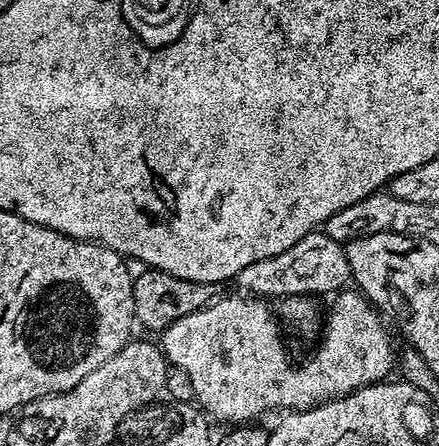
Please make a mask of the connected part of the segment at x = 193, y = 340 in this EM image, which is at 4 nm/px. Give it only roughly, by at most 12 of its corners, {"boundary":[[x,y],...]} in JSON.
{"boundary":[[343,290],[290,364],[266,299],[220,295],[161,334],[208,417],[255,422],[392,375],[384,317]]}

